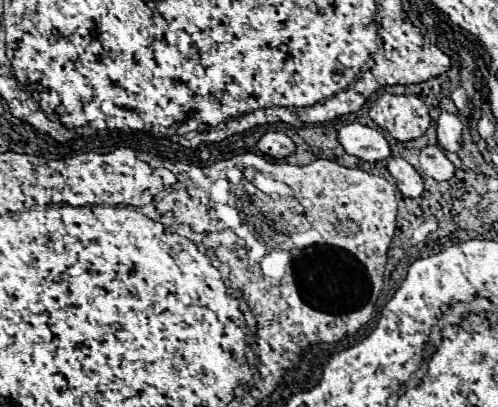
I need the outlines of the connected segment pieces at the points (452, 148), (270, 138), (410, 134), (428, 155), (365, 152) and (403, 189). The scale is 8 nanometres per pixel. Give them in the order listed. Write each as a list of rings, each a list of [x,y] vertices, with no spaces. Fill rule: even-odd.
[[[443,112],[437,118],[437,140],[439,144],[449,150],[449,152],[457,152],[461,148],[461,128],[463,124],[459,122],[459,118],[455,114]]]
[[[269,132],[269,134],[265,134],[259,140],[257,148],[263,154],[267,154],[267,156],[271,156],[275,160],[283,160],[283,158],[287,158],[287,156],[291,156],[295,152],[293,140],[289,136],[285,136],[283,132]]]
[[[383,94],[369,110],[369,118],[395,140],[409,142],[427,132],[431,118],[427,106],[417,96]]]
[[[425,146],[419,154],[419,168],[423,170],[423,174],[443,182],[443,180],[451,180],[455,176],[455,166],[451,164],[451,160],[443,154],[443,150],[439,146]]]
[[[347,124],[339,130],[339,142],[347,154],[357,156],[365,162],[381,162],[391,156],[389,144],[379,130],[363,124]]]
[[[389,158],[387,160],[387,170],[397,182],[397,188],[403,196],[407,198],[417,198],[423,192],[423,180],[419,172],[403,158]]]

